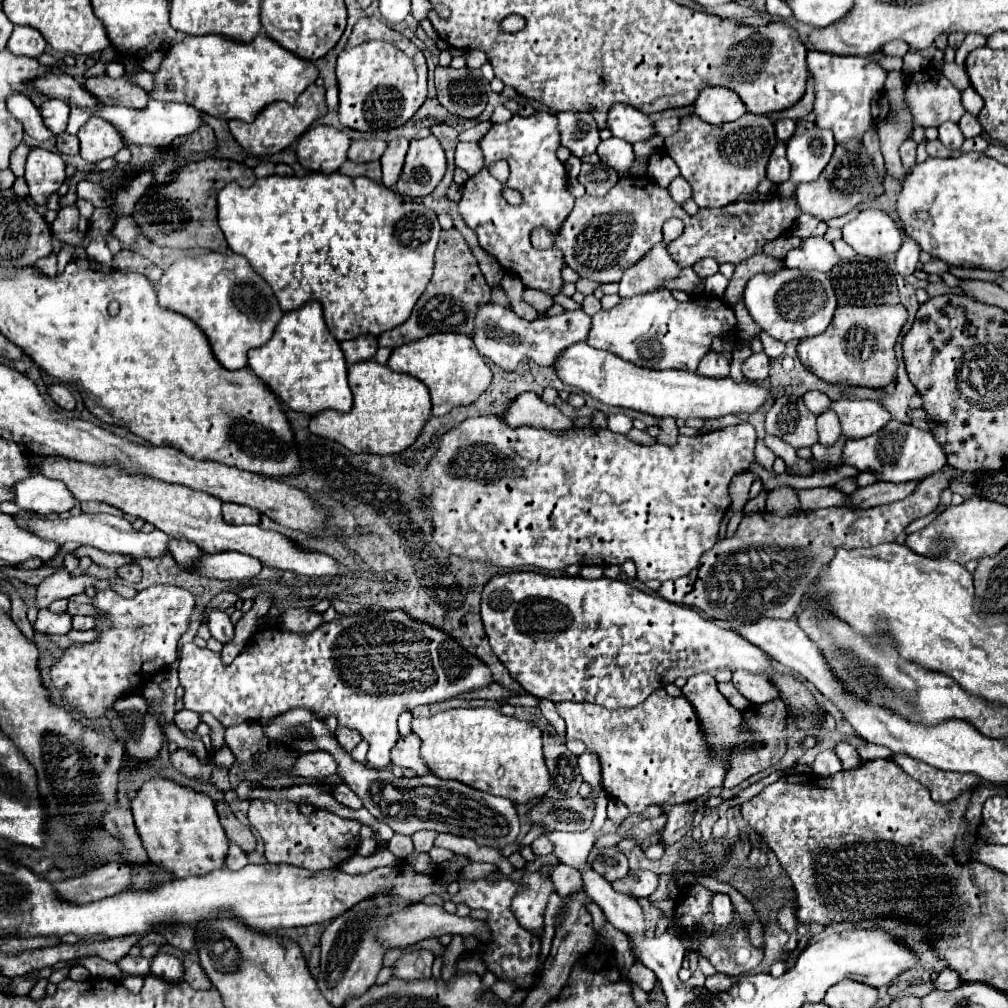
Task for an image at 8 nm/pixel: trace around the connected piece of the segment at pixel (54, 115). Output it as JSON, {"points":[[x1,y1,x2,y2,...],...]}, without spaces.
{"points":[[48,100,40,106,40,114,44,124,54,132,62,134,68,126,68,116,70,116,70,106,62,100]]}

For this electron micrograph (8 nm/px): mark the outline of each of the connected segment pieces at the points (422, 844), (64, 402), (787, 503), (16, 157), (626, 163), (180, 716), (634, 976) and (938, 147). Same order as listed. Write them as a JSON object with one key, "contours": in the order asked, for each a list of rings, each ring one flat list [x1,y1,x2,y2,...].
{"contours":[[[424,830,424,832,416,832,416,834,412,836,414,850,416,850,416,852,424,852,424,854,428,854,428,850,434,846,434,838,436,838,436,832,428,832,428,830]],[[54,384,54,386,50,386,48,392,50,392,52,400,54,400,62,410,74,410,74,406,76,406,76,398,74,398,74,394,72,394,66,386]],[[780,486,768,494,766,510,774,512,778,516,788,516,794,512,800,512,800,500,798,490,792,486]],[[22,142,14,152,12,152,12,158,10,158,10,170,16,174,16,176,24,176,24,164,26,164,26,158,28,158,28,152,32,150,32,146,28,146,26,142]],[[608,138,602,140,598,146,598,156,604,164,614,168,620,176,628,176,628,170,634,162,634,150,630,142,624,142,620,138]],[[180,710,180,712,176,712,176,716,174,716,174,724,176,724,182,732,194,732,200,722,202,722,202,720,200,720,200,714,190,712,190,710]],[[636,962,636,964,630,968,628,978,630,978,630,982,634,982,636,986,640,986,644,992,650,992,650,990,654,988,654,984,656,984,654,972,648,970,648,968,646,968,644,964,640,964,640,962]],[[934,140,934,142,926,142,926,150,928,150,928,156,930,158,950,158,952,152,940,142,940,140]]]}

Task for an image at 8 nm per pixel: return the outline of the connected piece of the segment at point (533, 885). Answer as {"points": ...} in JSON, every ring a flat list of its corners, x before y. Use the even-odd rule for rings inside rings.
{"points":[[538,872,526,874,522,878,522,882,526,884,526,892,518,894,512,900,514,916,518,918,520,926,524,926,526,930,530,930,534,934,542,934,546,902,548,902,548,896,554,892,552,882,544,880]]}

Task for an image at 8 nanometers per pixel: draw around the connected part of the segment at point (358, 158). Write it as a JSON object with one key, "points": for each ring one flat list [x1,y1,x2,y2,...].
{"points":[[354,140,348,150,350,162,372,162,380,160,380,156,386,150,384,140]]}

